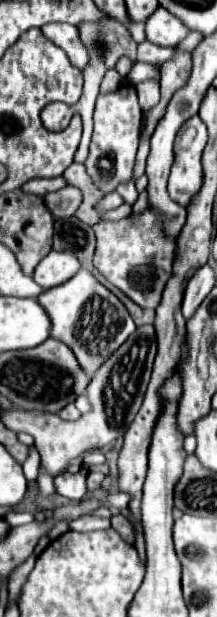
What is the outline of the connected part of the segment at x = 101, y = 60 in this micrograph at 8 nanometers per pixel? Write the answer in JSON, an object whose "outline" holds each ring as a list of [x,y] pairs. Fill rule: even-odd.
{"outline":[[[80,24],[80,36],[82,36],[82,42],[86,42],[84,46],[88,48],[90,52],[90,66],[84,68],[84,92],[82,92],[82,98],[78,100],[78,104],[74,106],[74,110],[82,116],[82,122],[84,122],[84,134],[82,134],[82,142],[76,150],[76,158],[74,162],[80,162],[84,164],[86,162],[86,156],[88,156],[88,146],[90,146],[90,138],[92,138],[92,112],[94,112],[94,100],[96,100],[96,94],[98,94],[98,86],[102,82],[102,76],[108,68],[112,68],[120,56],[128,56],[132,62],[136,62],[136,42],[132,40],[132,36],[114,36],[116,32],[116,24],[100,24],[100,26],[92,26],[92,24]]]}

